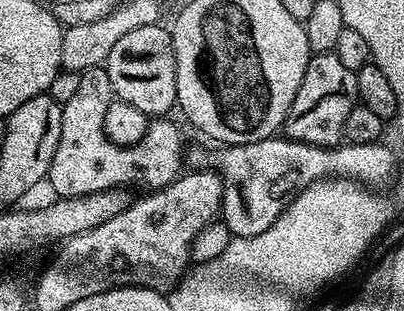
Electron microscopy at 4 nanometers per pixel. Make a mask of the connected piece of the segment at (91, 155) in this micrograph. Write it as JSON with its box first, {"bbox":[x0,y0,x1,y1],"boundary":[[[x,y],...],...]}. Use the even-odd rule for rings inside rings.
{"bbox":[48,65,183,197],"boundary":[[[105,65],[81,71],[78,90],[68,99],[68,104],[62,106],[60,144],[56,144],[56,156],[52,156],[48,175],[48,183],[57,197],[88,196],[117,186],[146,186],[142,188],[147,191],[160,190],[163,186],[172,185],[183,173],[182,134],[174,126],[167,128],[166,142],[143,140],[131,146],[121,146],[106,135],[106,113],[111,100]]]}

